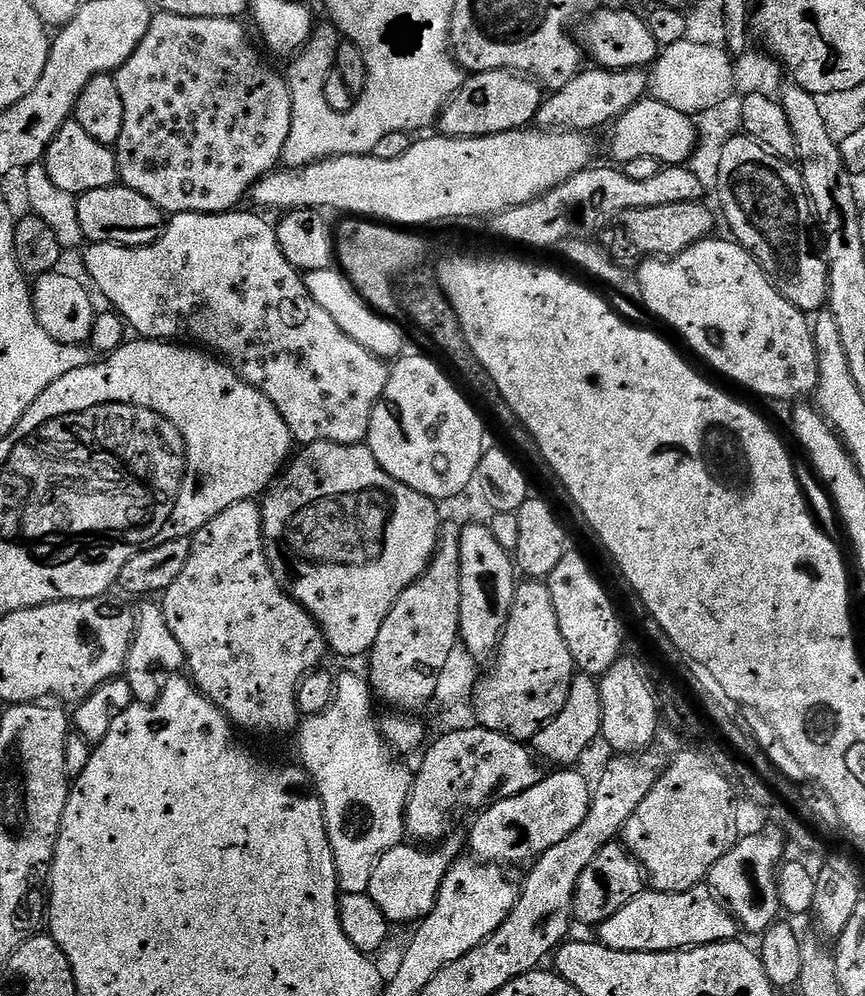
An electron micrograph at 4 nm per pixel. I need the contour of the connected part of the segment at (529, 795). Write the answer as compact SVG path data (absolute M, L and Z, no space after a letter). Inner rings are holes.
M556 770L553 776L545 775L530 790L514 794L514 798L489 804L479 813L472 824L472 833L468 844L472 847L471 855L477 861L509 866L520 864L523 860L535 861L550 846L558 846L562 838L570 838L590 810L592 788L576 773L576 770Z

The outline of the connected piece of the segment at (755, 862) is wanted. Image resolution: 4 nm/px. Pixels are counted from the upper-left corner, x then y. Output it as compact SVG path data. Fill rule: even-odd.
M779 831L764 832L761 836L741 835L727 854L718 858L710 870L706 884L716 899L731 912L737 925L748 932L763 934L771 924L781 919L780 891L776 885L778 869L785 859L786 840Z

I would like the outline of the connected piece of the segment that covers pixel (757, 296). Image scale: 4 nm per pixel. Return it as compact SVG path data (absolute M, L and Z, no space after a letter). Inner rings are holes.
M709 238L694 242L682 254L671 258L645 258L639 261L636 272L636 280L640 283L640 296L644 299L644 304L660 320L665 320L674 331L680 332L680 336L713 368L716 372L721 372L724 376L729 376L736 384L741 384L744 388L749 388L752 392L757 392L760 396L769 396L772 400L796 400L799 396L811 397L818 386L818 354L814 346L812 337L812 325L809 317L802 310L798 310L786 298L782 298L780 291L772 285L772 279L764 273L762 266L753 256L746 251L741 244L737 244L731 238L716 240Z

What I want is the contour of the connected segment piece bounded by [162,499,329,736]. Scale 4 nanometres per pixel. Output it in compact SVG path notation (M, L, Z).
M255 499L243 500L234 502L234 506L222 510L222 514L210 518L210 522L206 522L206 526L202 526L195 536L191 537L190 558L186 558L186 567L182 569L182 574L178 574L178 578L174 578L174 582L170 582L170 586L162 593L162 607L166 614L166 626L170 626L170 634L174 634L174 638L178 638L178 646L182 646L187 675L197 690L213 706L222 710L237 729L245 728L248 732L261 732L264 736L276 736L279 732L295 733L297 731L302 717L296 701L296 690L301 680L309 672L323 665L320 663L323 662L324 652L327 653L329 647L316 619L296 600L290 599L274 578L272 567L268 565L268 555L264 553L264 527L260 509L261 505Z

